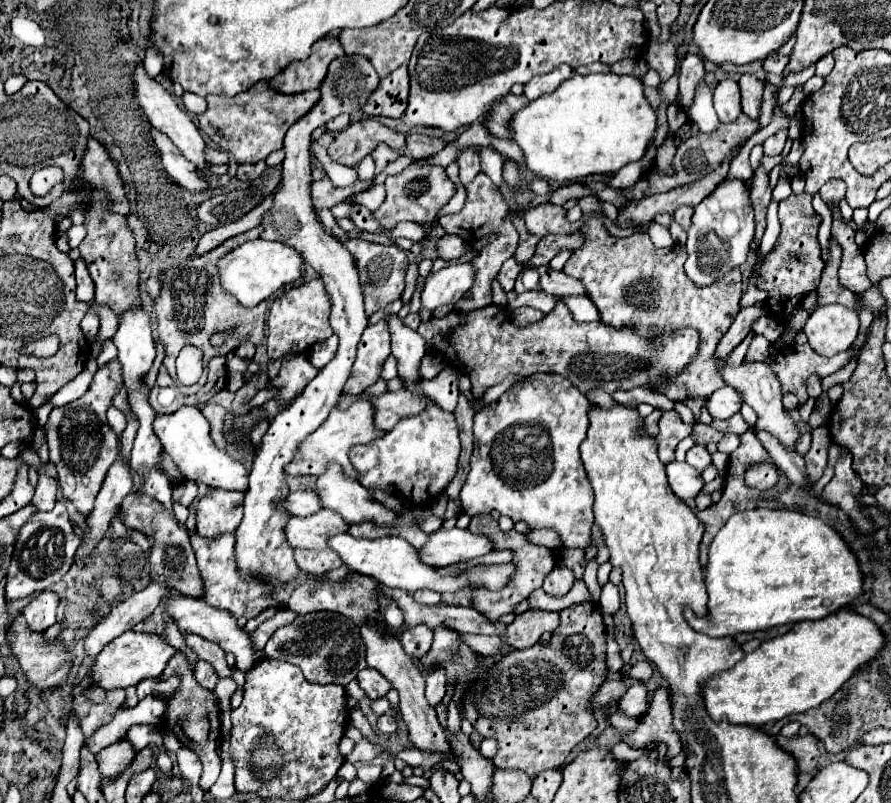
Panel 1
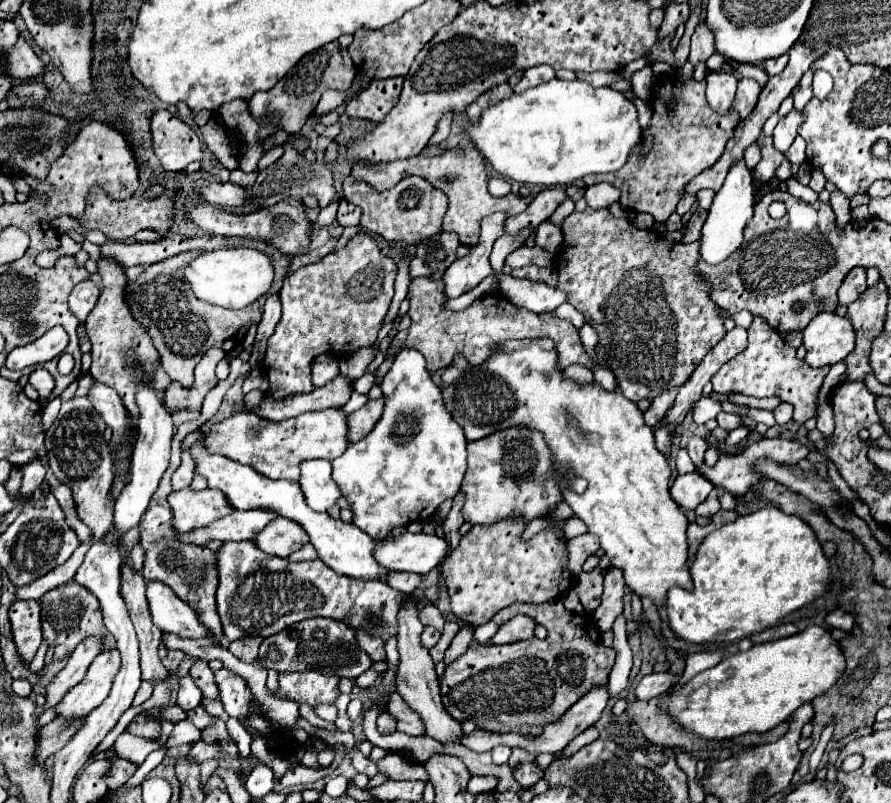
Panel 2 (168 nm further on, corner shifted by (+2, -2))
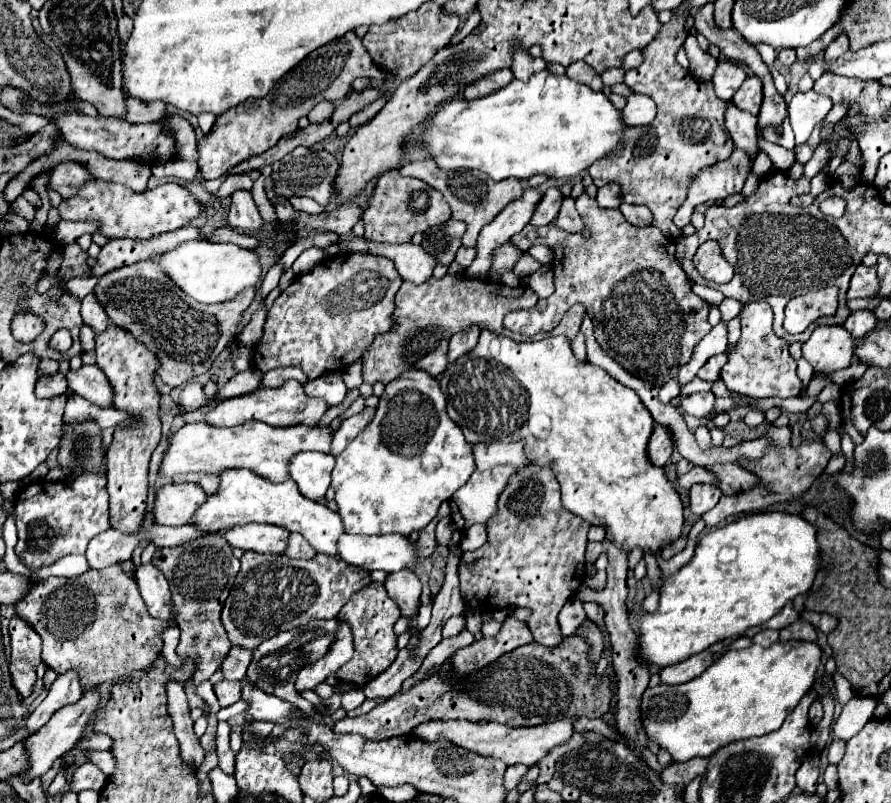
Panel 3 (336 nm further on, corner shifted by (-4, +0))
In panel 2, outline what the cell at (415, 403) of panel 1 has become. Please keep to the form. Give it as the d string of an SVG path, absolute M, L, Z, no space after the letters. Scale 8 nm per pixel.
M372 399L362 409L354 411L352 415L348 415L350 441L352 443L360 441L362 437L366 437L376 427L378 419L382 417L382 407L384 407L384 399Z

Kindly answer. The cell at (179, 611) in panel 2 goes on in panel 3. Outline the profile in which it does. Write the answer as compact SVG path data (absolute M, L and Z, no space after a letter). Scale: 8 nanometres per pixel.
M146 563L136 567L134 579L138 583L144 603L148 605L150 617L164 619L164 621L174 619L174 613L170 609L172 601L170 601L170 589L168 589L166 577L152 563Z

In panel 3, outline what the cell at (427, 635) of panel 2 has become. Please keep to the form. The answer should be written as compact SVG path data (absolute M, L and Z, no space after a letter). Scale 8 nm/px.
M464 615L450 617L448 623L446 623L444 629L442 629L442 637L454 637L454 635L458 635L464 627L466 627L466 617L464 617Z

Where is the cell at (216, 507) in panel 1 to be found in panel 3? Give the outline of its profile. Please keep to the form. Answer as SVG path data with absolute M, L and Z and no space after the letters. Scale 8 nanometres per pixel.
M168 483L162 485L156 491L156 499L154 499L154 507L152 507L152 515L154 515L154 523L158 525L186 525L190 521L190 517L194 515L194 511L206 501L206 493L202 491L202 487L194 485L194 483Z

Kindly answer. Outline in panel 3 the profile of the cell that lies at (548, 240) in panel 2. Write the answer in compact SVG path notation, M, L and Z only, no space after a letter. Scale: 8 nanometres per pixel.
M566 197L564 203L562 203L562 209L554 221L560 229L564 231L570 231L570 233L588 233L588 229L584 229L584 221L582 217L578 215L576 207L574 207L574 199L572 197Z

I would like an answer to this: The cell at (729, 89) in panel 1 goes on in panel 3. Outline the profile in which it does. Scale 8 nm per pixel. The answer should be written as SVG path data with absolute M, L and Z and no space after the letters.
M720 61L716 71L714 71L714 91L720 99L730 101L734 97L734 93L740 89L740 85L744 83L746 73L742 71L742 67L734 61Z

